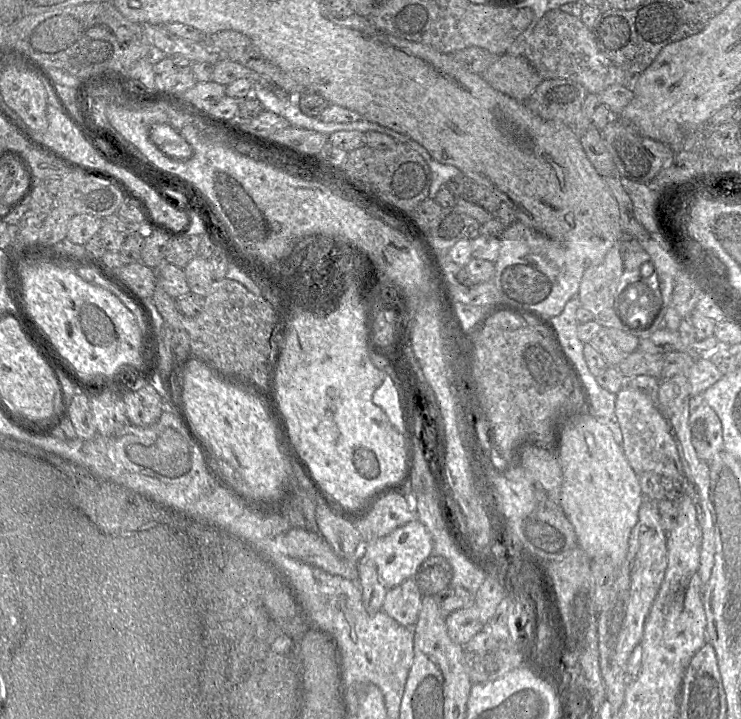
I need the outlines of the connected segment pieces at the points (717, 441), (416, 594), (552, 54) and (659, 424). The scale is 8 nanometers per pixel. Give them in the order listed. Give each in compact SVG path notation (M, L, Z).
M693 395L689 401L689 428L697 456L711 461L724 451L722 424L703 395Z
M414 578L388 589L382 610L403 626L414 627L421 609L422 593Z
M558 9L548 11L537 23L526 41L523 55L542 79L569 79L581 84L588 93L599 94L611 85L630 85L634 80L627 70L607 58L597 47L591 29L580 18Z
M626 381L626 385L616 394L615 414L622 432L621 447L623 453L636 474L653 471L660 476L675 479L682 484L685 475L678 447L658 407L647 396L627 385Z

